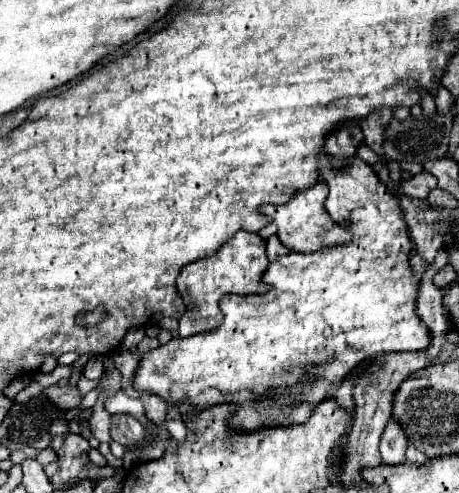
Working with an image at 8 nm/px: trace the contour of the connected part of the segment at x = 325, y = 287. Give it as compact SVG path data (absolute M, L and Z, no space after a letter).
M319 156L321 178L329 184L325 202L333 220L353 232L353 240L343 246L329 246L313 254L287 254L271 262L262 278L273 288L255 296L223 296L219 306L225 314L215 332L189 338L173 338L171 342L147 352L135 376L135 388L151 390L165 400L191 402L193 412L215 404L235 404L237 412L229 418L235 430L261 430L271 426L301 424L311 410L331 396L333 388L359 362L371 354L385 352L417 352L431 346L431 332L417 314L419 278L409 266L413 242L403 220L399 198L377 178L373 168L361 158L353 158L351 166L333 170L329 156Z

